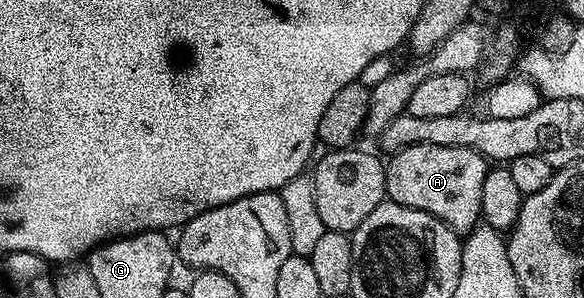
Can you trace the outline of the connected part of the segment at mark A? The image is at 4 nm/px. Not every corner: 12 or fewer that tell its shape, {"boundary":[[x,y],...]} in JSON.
{"boundary":[[415,144],[388,159],[388,201],[459,236],[482,221],[490,163]]}

